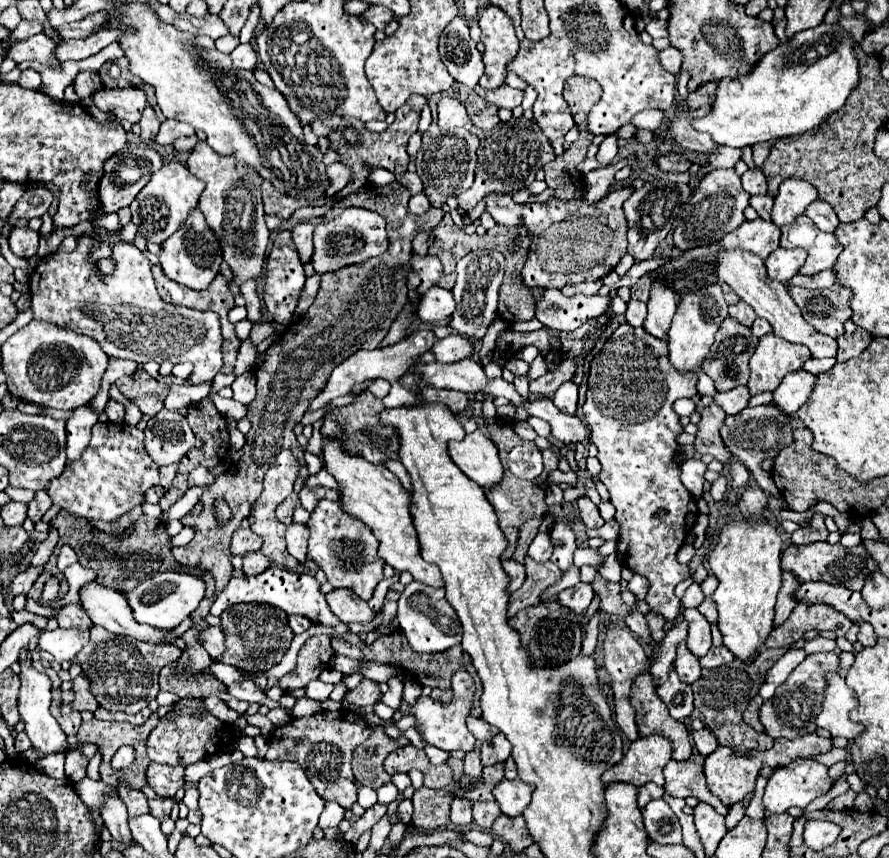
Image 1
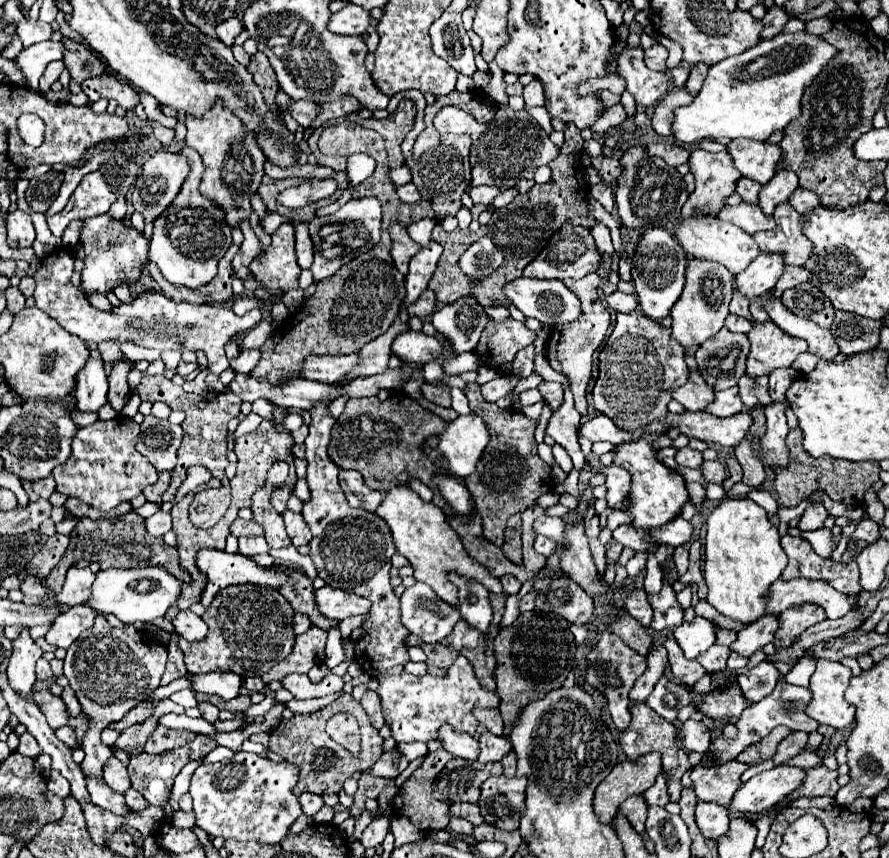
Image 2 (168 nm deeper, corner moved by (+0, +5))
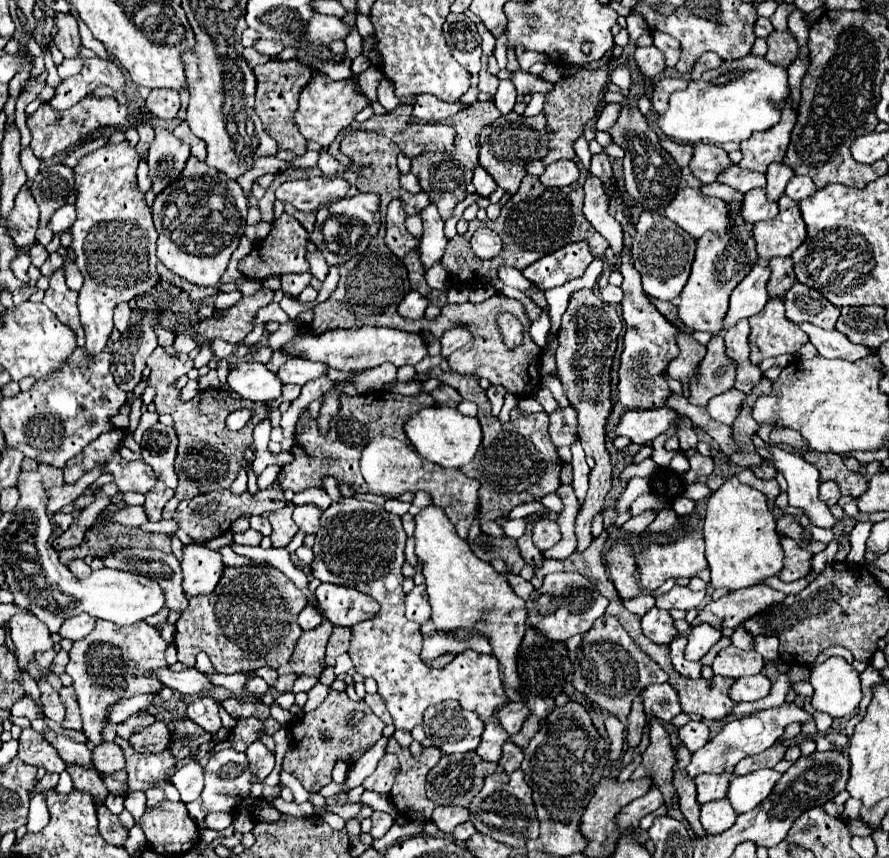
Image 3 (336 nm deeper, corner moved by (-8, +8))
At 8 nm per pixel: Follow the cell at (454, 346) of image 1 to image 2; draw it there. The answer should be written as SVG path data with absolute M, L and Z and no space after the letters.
M408 331L394 339L392 351L404 361L404 363L428 363L432 359L440 359L444 353L442 343L436 337L428 337L424 333Z

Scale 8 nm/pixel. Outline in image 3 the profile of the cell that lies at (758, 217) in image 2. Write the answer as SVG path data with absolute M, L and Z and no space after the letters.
M750 190L744 194L744 204L742 204L742 216L748 224L754 224L758 220L770 220L778 212L776 202L768 202L766 190Z

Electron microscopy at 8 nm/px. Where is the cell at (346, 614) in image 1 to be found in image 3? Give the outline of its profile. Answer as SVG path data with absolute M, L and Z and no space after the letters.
M320 584L314 596L324 612L324 618L330 620L334 626L352 628L358 622L374 618L380 610L378 602L372 600L372 596L366 596L346 586Z

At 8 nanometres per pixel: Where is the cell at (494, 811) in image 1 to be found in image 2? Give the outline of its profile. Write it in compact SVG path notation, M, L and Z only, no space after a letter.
M452 803L452 805L450 805L450 811L452 811L452 815L458 815L458 817L468 819L472 825L480 825L480 823L484 823L484 817L480 817L480 809L478 809L478 805Z

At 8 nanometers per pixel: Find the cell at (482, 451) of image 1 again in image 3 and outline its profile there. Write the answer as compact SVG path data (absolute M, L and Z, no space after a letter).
M430 406L430 408L418 410L404 424L404 432L424 460L444 466L444 468L460 468L472 462L482 442L480 422L476 418L460 414L458 408L448 408L448 406Z

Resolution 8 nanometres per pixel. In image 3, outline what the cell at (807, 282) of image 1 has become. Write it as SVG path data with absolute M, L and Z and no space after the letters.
M772 258L768 260L768 268L770 268L768 294L772 298L782 298L784 292L788 292L792 284L796 284L792 258Z

